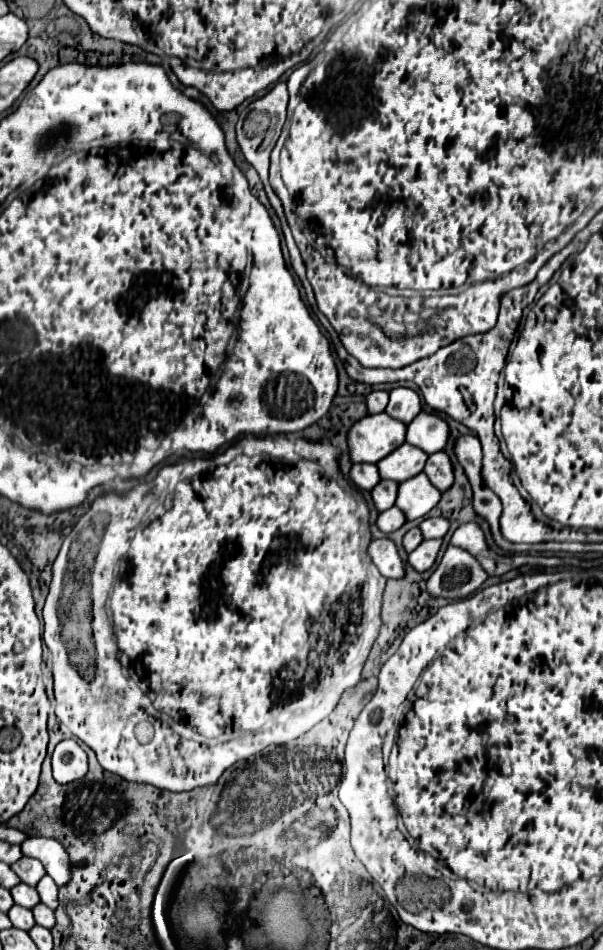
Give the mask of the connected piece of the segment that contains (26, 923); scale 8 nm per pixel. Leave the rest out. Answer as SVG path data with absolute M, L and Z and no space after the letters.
M12 906L10 912L8 912L12 924L20 930L30 930L36 922L34 922L34 916L32 916L32 910L28 908L22 908L22 906Z

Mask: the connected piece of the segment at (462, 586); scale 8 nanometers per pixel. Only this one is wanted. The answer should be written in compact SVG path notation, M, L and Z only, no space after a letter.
M450 546L428 580L428 592L432 596L458 600L478 590L486 578L488 574L470 552Z

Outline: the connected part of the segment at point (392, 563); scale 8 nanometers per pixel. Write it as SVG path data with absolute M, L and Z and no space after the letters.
M390 538L374 540L370 544L368 554L370 554L372 562L376 564L376 568L380 570L382 576L386 576L386 578L404 578L404 574L406 574L404 560L398 554L398 546Z

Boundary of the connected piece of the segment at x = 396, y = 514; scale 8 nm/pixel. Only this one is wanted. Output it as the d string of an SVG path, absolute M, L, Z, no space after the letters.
M392 506L390 510L386 510L386 512L382 512L380 516L378 516L378 528L382 530L382 532L394 532L394 530L398 530L400 526L404 526L404 522L406 522L406 516L404 516L404 512L400 510L400 508L396 508L396 506Z

